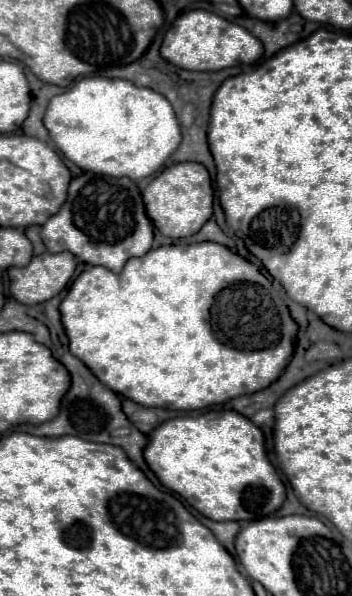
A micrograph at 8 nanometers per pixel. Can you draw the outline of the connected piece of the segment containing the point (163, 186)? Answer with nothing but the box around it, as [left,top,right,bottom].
[143,163,213,239]

